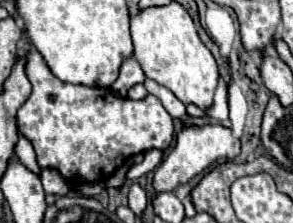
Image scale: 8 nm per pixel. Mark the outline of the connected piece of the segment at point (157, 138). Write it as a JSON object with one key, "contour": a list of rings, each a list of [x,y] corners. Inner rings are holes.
{"contour":[[[30,47],[28,51],[26,75],[32,83],[32,95],[18,111],[18,131],[34,145],[38,165],[42,169],[56,169],[68,183],[104,183],[130,157],[146,153],[150,149],[164,151],[174,137],[172,117],[154,95],[148,95],[142,101],[132,101],[118,99],[110,89],[64,83],[54,77],[54,73],[48,69],[46,61],[34,47]]]}

